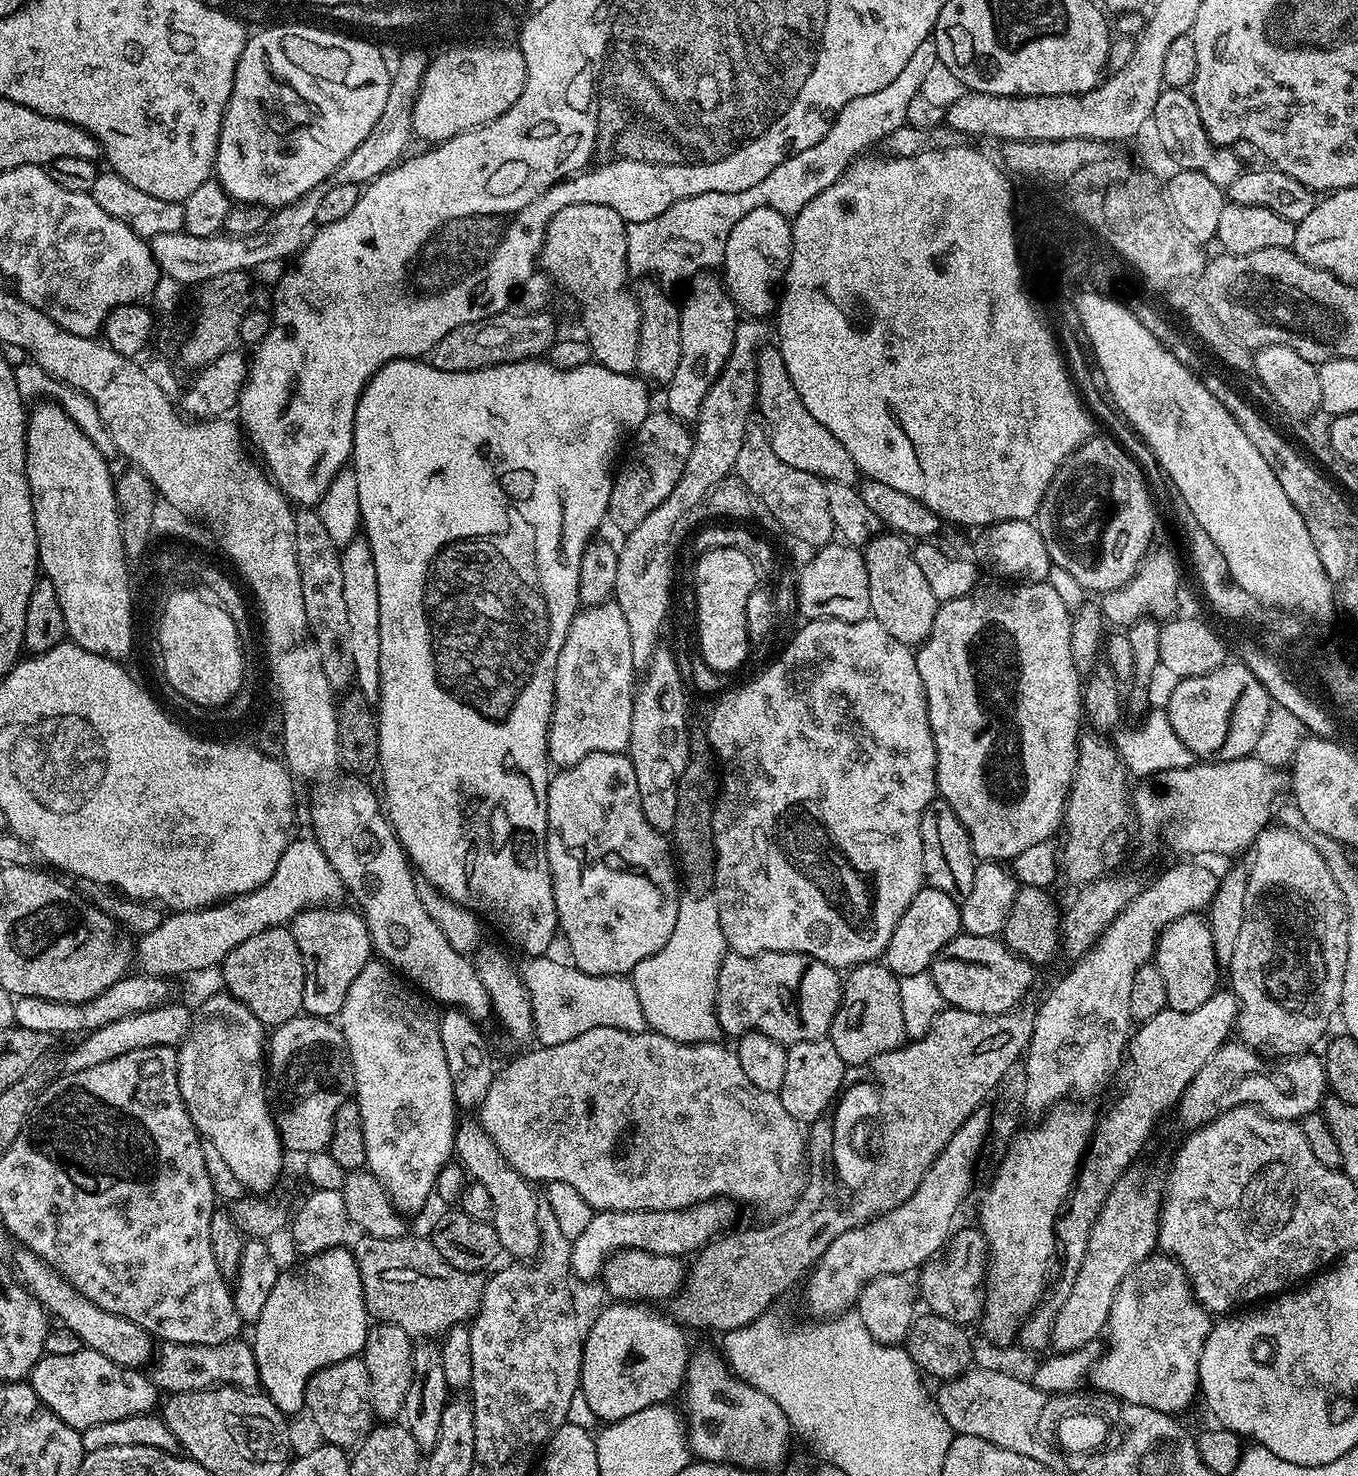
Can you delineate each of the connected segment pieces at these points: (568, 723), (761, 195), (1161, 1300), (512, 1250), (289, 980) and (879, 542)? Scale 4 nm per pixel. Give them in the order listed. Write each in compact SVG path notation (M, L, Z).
M614 602L584 606L570 622L562 654L556 667L556 703L552 705L552 724L548 727L548 759L557 769L569 768L586 754L595 752L624 752L630 742L632 694L638 684L634 653L630 651L630 630L626 618Z
M930 38L914 49L910 62L906 62L905 68L894 77L894 82L882 86L882 90L874 90L874 94L862 94L862 98L846 102L822 142L814 142L810 150L802 150L774 166L758 186L750 186L750 190L738 190L734 194L707 192L682 198L673 202L658 218L628 224L626 258L629 273L633 277L655 278L665 285L676 284L679 280L691 281L699 272L715 269L721 263L730 230L734 230L750 210L769 208L789 218L797 216L810 198L826 190L826 186L840 177L857 153L871 149L868 147L879 140L880 143L887 141L890 133L907 125L906 109L912 99L921 95L924 79L935 68L938 68L936 43Z
M1153 1254L1136 1264L1122 1278L1122 1282L1118 1286L1118 1290L1114 1294L1114 1300L1110 1302L1110 1312L1108 1314L1108 1326L1106 1329L1106 1337L1108 1336L1108 1349L1104 1353L1097 1355L1093 1359L1092 1367L1088 1369L1087 1379L1092 1380L1092 1384L1097 1393L1107 1394L1126 1404L1137 1404L1138 1406L1150 1406L1156 1408L1160 1412L1169 1414L1180 1414L1183 1408L1188 1408L1192 1404L1192 1399L1197 1399L1200 1391L1200 1355L1204 1349L1206 1338L1210 1334L1213 1317L1206 1309L1197 1304L1196 1297L1192 1295L1192 1284L1188 1281L1188 1275L1184 1273L1184 1268L1176 1260L1167 1254Z
M479 1122L461 1123L457 1127L454 1156L475 1183L490 1190L490 1198L494 1201L494 1218L490 1223L498 1234L501 1249L517 1261L531 1261L539 1253L541 1245L536 1205L538 1193L532 1189L535 1187L507 1164Z
M291 927L262 930L254 938L246 938L242 946L234 946L224 959L224 984L227 995L242 1002L265 1026L275 1026L290 1022L290 1018L301 1015L304 1003L304 963L294 942Z
M881 531L863 545L866 578L870 582L870 616L878 621L898 642L919 646L928 639L934 626L938 602L918 562L912 557L913 545L905 537L891 531Z

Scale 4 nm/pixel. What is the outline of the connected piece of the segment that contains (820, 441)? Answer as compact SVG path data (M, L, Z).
M764 346L756 353L756 408L758 416L768 429L768 437L774 446L774 454L794 466L794 470L806 470L825 481L833 480L843 484L855 485L858 480L858 469L854 458L846 454L846 446L806 410L794 382L790 382L790 373L786 371L786 362L779 347Z

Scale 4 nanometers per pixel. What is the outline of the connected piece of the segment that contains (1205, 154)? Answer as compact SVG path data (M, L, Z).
M1167 87L1160 92L1150 124L1151 127L1154 126L1155 143L1178 163L1181 171L1204 172L1210 182L1225 190L1238 178L1238 174L1244 171L1241 157L1236 155L1233 149L1215 146L1210 140L1205 127L1202 126L1197 103L1187 89Z

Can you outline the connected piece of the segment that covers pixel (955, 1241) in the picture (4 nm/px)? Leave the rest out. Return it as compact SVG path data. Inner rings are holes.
M979 1227L953 1231L939 1258L919 1269L918 1300L933 1316L941 1316L955 1324L971 1325L971 1320L979 1321L984 1310L986 1291L986 1265L988 1263L988 1243Z

